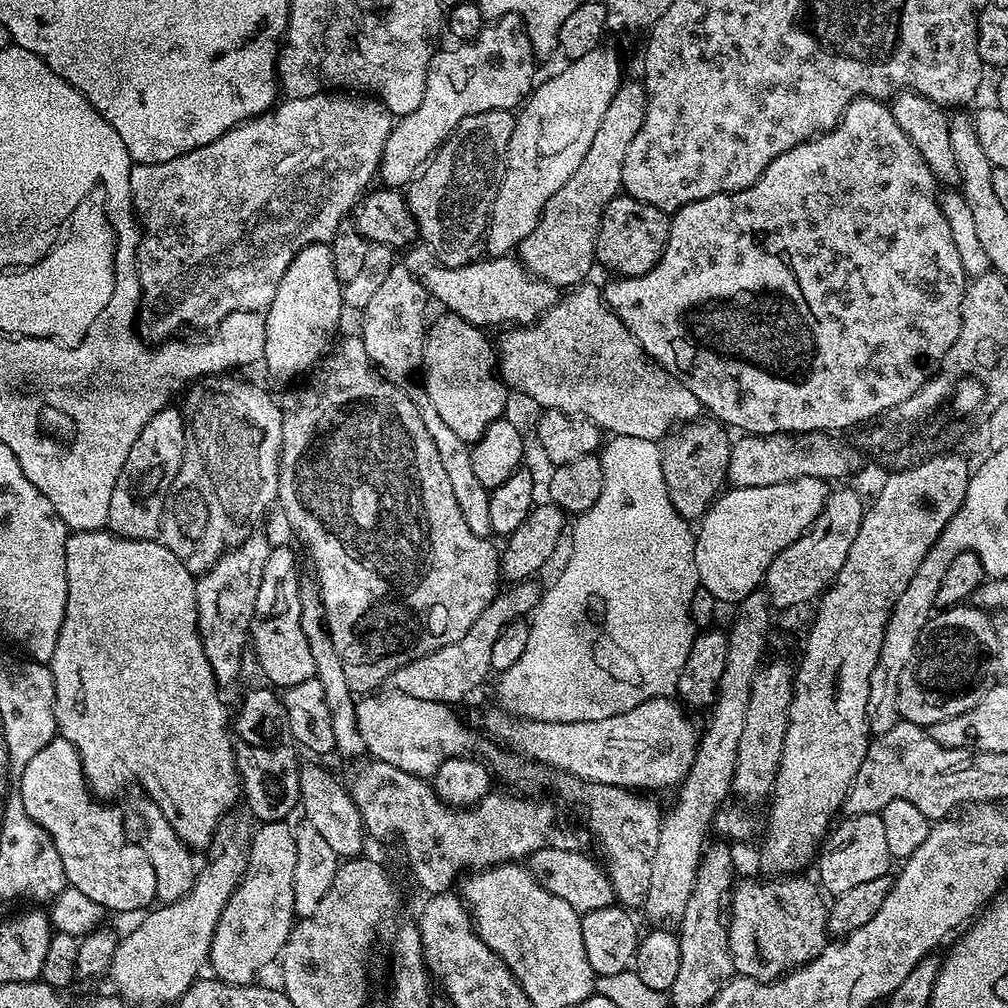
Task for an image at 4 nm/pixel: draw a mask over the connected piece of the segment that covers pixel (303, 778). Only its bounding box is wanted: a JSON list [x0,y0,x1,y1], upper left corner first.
[299,764,366,858]

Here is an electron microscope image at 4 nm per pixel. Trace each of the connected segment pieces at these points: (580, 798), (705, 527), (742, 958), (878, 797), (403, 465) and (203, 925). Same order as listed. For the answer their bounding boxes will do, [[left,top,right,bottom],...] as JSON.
[[571,778,662,909],[696,476,829,602],[727,874,830,980],[843,719,972,822],[278,335,502,694],[110,836,248,1005]]

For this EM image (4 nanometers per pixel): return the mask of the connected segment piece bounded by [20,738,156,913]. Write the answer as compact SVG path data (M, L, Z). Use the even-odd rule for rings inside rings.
M53 738L46 746L42 746L42 750L38 750L38 754L34 754L34 758L30 758L22 774L20 793L26 814L30 814L32 821L42 826L54 842L58 858L62 858L64 879L71 887L82 890L86 898L94 898L94 902L98 902L109 913L136 912L144 907L147 909L156 900L154 868L147 854L137 841L135 844L128 840L119 814L108 808L112 806L102 806L101 801L88 791L80 755L69 740Z

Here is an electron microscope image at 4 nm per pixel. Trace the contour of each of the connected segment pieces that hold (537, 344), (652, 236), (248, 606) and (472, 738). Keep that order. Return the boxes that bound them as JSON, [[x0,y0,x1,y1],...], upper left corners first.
[[498,283,702,441],[596,194,669,277],[196,531,270,686],[356,690,546,788]]

